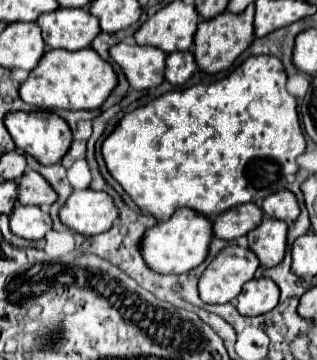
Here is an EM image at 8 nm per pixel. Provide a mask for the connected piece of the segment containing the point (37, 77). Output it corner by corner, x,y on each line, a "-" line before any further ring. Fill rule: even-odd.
80,49
80,51
46,51
40,59
38,67
34,67
28,75
28,79
20,85
18,93
24,103
34,105
38,109
98,109
106,97
116,87
116,73
112,65
92,49

